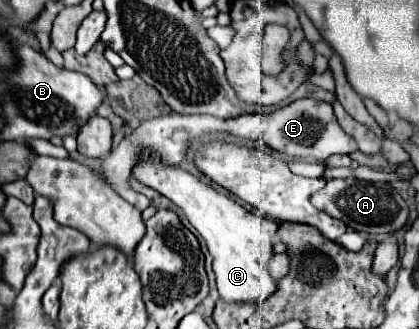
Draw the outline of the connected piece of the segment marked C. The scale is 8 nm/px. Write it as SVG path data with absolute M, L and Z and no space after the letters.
M145 153L135 163L131 177L155 189L157 193L173 201L177 207L181 207L189 223L201 233L213 257L217 289L223 301L261 303L275 291L277 283L271 279L269 269L267 269L267 263L273 255L273 237L277 231L275 221L253 215L251 211L241 207L237 201L233 201L229 195L213 189L211 185L203 183L199 177L191 175L189 171L183 171L175 165L165 165L159 157L151 153Z

